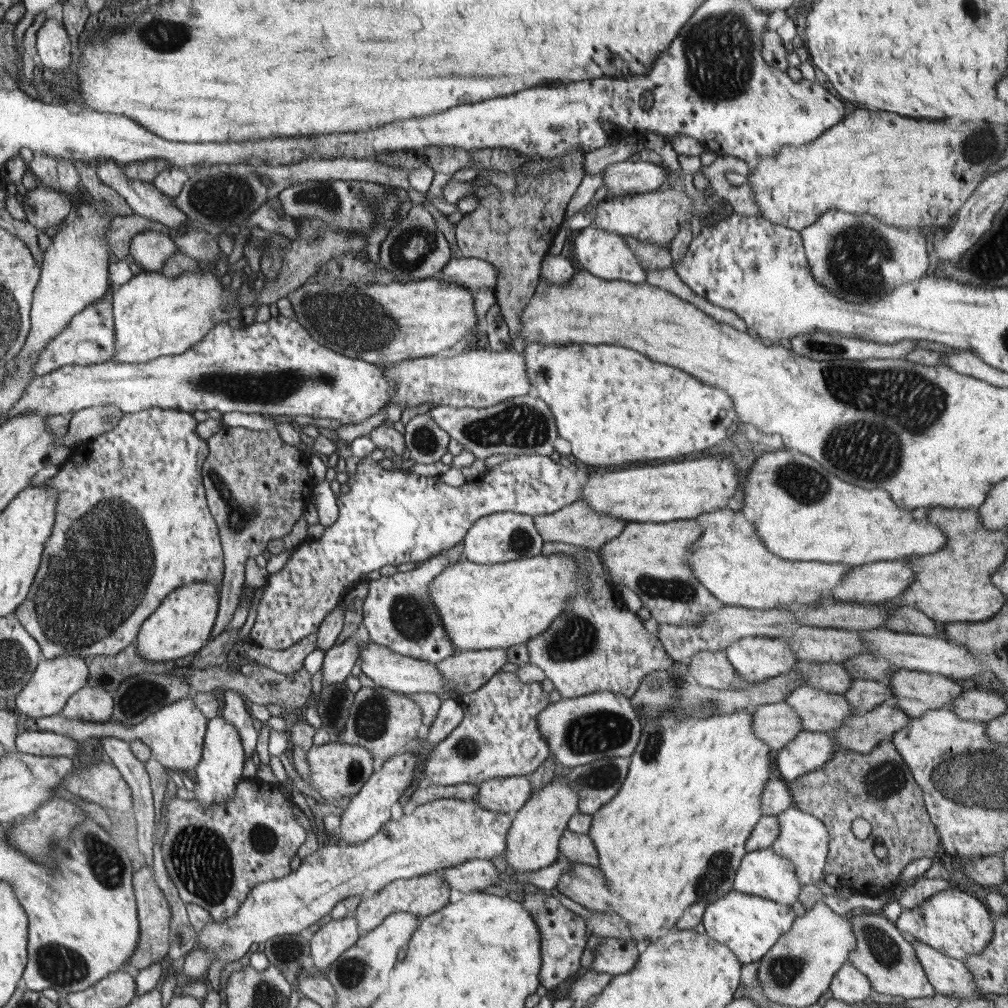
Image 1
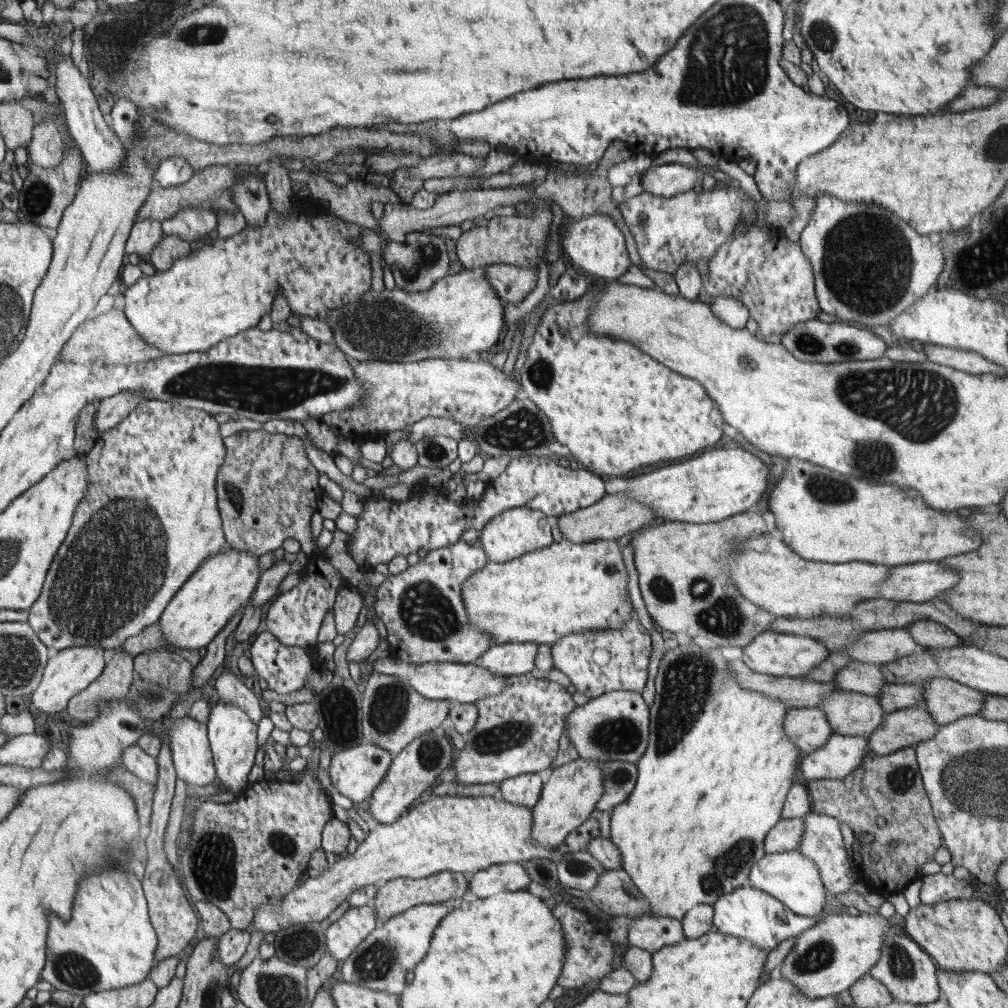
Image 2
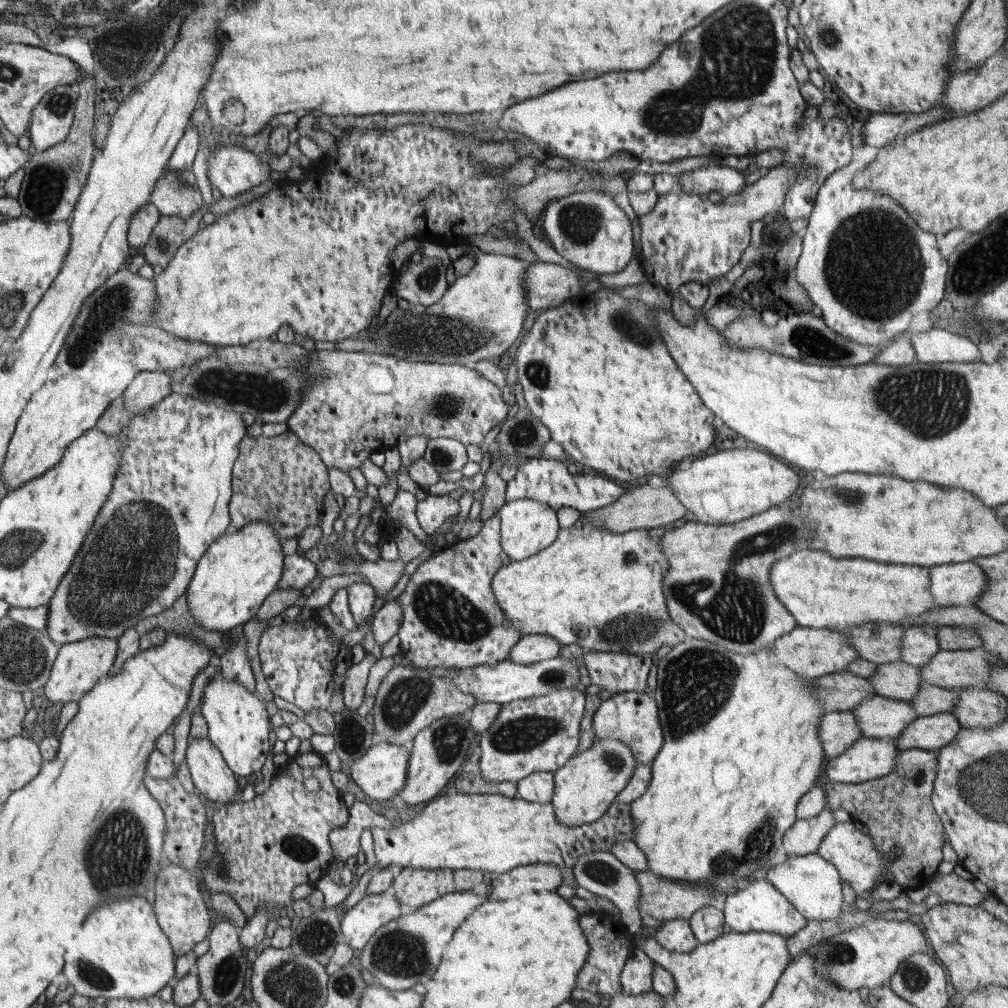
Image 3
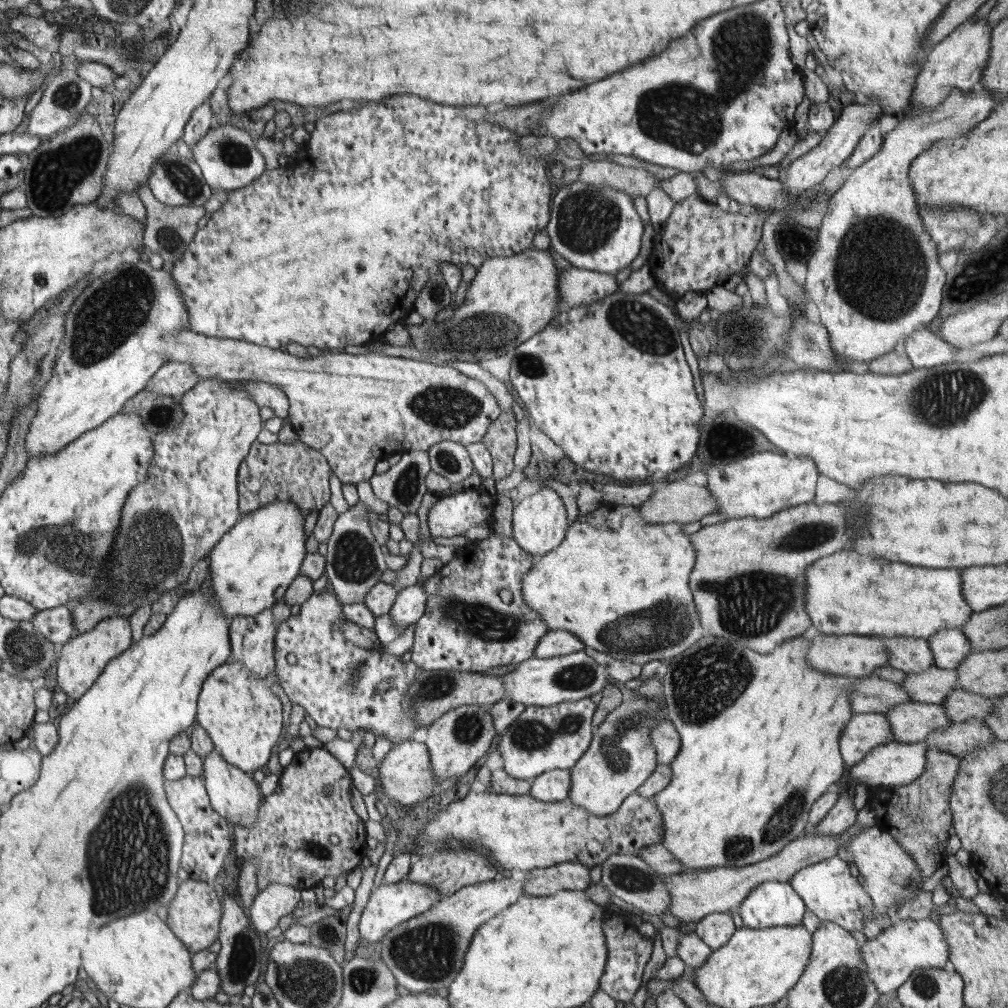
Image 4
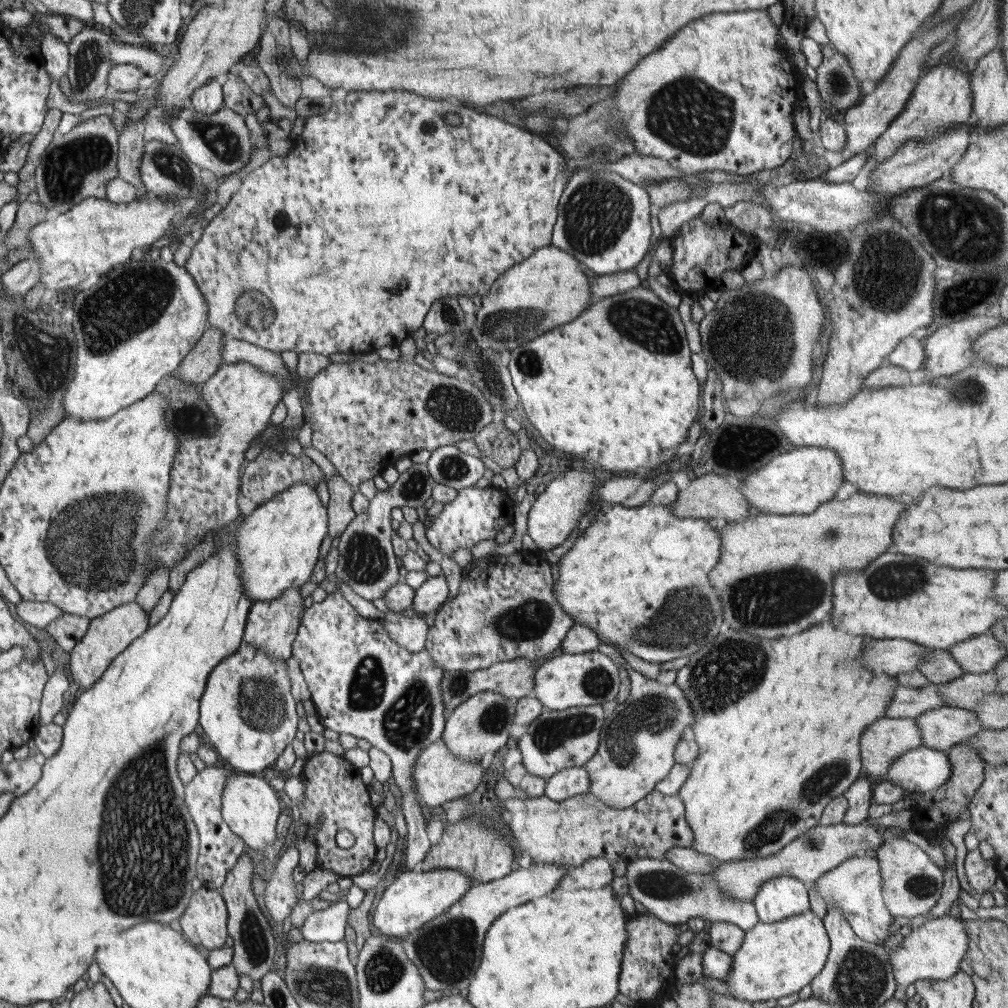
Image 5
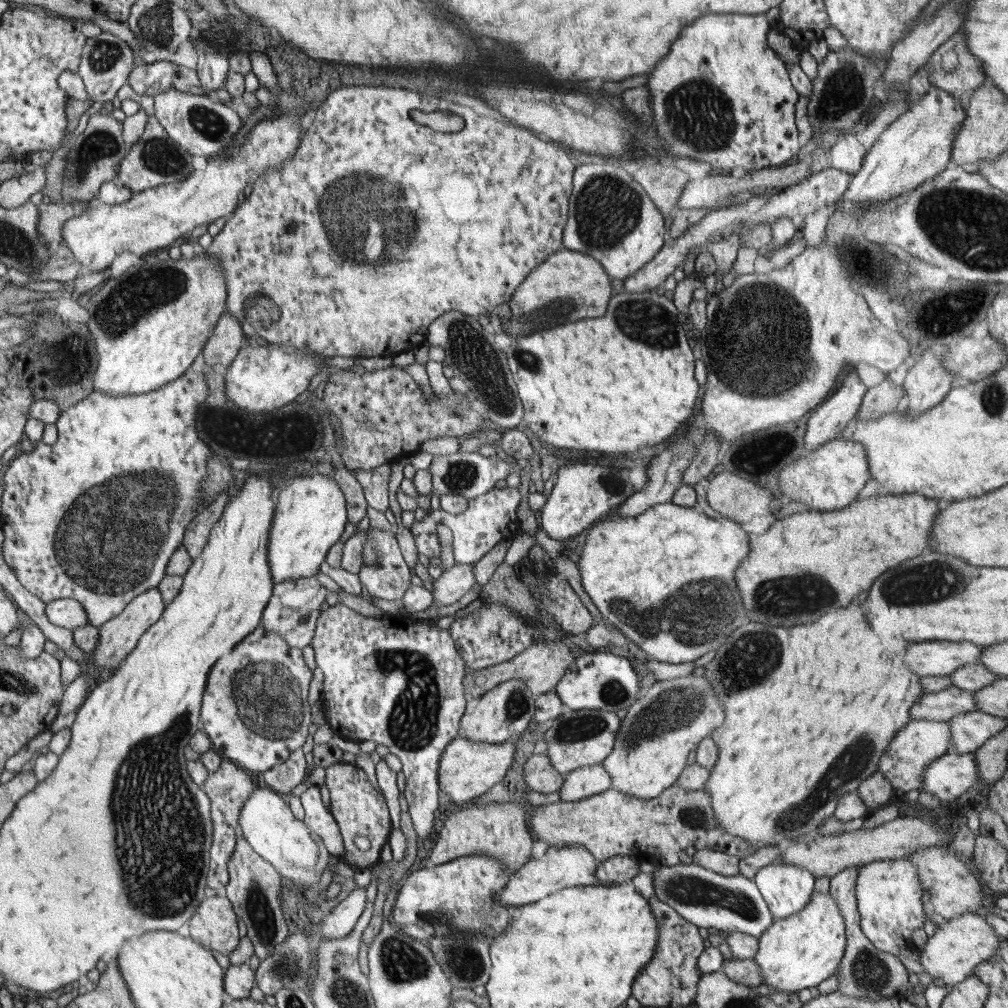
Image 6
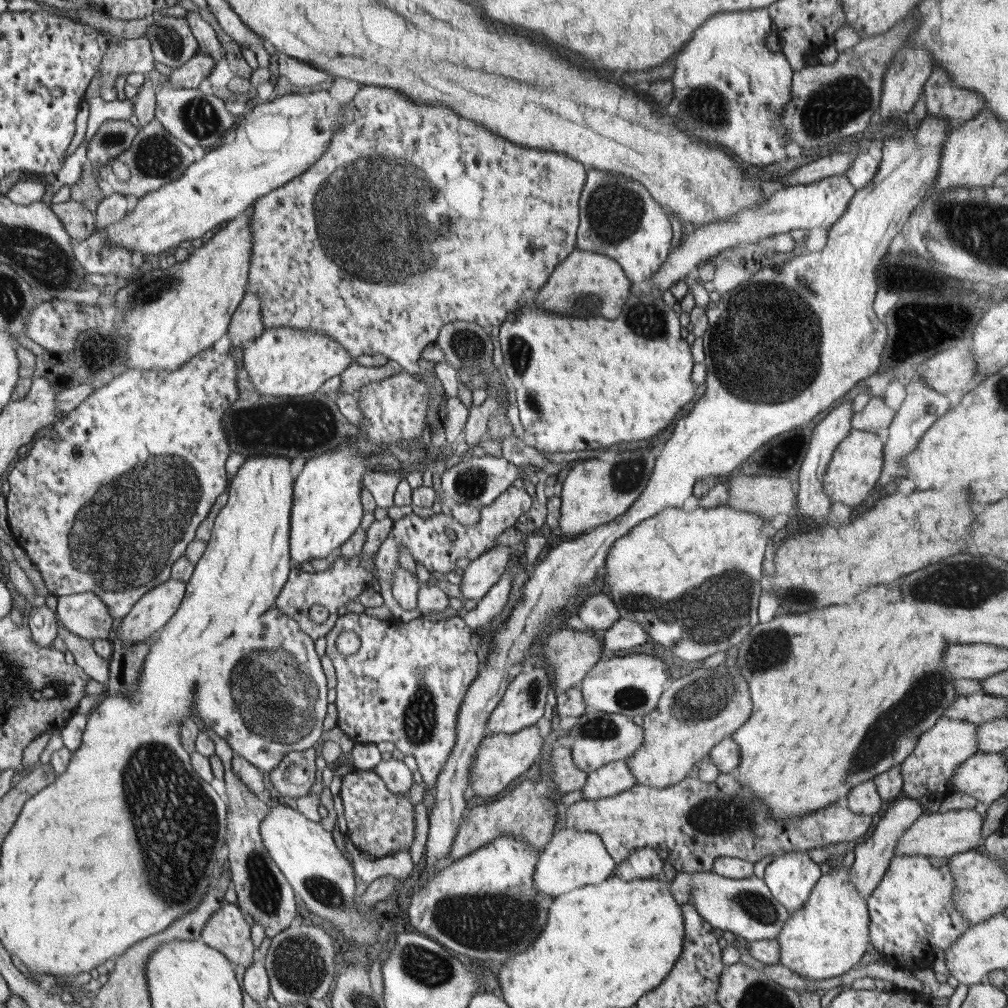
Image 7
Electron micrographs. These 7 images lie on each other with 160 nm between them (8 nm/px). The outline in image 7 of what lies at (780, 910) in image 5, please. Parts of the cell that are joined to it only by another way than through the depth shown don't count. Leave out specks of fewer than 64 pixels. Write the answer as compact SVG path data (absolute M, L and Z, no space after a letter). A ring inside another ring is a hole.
M807 851L781 852L764 871L764 882L790 912L803 908L821 877L820 865Z

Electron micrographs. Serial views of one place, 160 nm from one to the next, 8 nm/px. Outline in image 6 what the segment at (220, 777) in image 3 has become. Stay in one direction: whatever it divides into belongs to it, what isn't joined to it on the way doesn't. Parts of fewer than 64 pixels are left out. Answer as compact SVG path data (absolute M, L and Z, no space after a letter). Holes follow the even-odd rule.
M257 787L248 796L239 814L239 827L247 843L282 876L289 878L302 891L318 891L322 874L316 872L318 844L310 836L310 829L303 820L298 820L286 803L285 797L270 787Z

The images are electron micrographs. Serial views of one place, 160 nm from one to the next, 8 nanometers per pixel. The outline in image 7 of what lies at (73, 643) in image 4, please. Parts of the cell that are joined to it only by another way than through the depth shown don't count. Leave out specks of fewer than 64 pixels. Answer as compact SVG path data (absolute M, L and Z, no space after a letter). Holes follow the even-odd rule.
M167 580L145 594L122 619L116 630L116 639L129 645L156 635L180 609L186 594L187 581Z

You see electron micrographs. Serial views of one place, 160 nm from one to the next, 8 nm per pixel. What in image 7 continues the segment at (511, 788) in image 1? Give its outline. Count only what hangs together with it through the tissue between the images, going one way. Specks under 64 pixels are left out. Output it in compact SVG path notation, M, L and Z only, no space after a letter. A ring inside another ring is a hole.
M614 761L588 772L587 783L581 788L584 799L596 800L616 796L630 790L637 784L637 778L626 761Z

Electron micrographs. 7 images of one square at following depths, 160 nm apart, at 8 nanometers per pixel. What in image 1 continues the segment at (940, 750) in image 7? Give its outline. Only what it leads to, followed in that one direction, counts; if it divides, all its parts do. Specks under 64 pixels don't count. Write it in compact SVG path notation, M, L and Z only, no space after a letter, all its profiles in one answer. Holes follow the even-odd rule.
M780 701L754 707L752 732L776 751L792 743L804 730L799 714L790 704Z

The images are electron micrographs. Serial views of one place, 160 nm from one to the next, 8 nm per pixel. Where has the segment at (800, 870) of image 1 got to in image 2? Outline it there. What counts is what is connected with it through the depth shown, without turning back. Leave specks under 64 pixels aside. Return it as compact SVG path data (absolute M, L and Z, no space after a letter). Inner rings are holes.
M812 811L802 816L802 818L805 820L803 823L806 825L806 828L805 836L803 836L798 851L818 865L820 876L827 892L836 895L853 888L853 884L856 883L854 875L857 874L857 868L853 857L849 856L846 851L842 830L840 830L841 822L834 817L816 814ZM853 867L855 869L854 873L852 871Z

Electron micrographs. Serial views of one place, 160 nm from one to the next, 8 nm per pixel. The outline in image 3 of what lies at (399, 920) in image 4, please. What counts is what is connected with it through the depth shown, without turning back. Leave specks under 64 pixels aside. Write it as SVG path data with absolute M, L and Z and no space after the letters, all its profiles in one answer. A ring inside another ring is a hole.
M391 891L369 894L348 909L341 920L344 942L358 953L379 928L397 919L401 902Z

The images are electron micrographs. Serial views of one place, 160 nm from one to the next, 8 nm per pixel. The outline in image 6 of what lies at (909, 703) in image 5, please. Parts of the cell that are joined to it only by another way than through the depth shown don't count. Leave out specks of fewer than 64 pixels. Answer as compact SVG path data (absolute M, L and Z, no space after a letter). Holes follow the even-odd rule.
M950 685L940 692L925 693L910 709L914 720L949 722L959 714L977 710L977 700L973 691L965 691Z

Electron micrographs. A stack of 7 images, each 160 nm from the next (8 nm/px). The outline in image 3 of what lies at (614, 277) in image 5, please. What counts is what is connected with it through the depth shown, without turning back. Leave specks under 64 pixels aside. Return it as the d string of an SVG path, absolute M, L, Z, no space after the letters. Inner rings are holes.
M540 261L530 264L525 276L529 312L562 306L567 300L582 294L584 285L578 269Z

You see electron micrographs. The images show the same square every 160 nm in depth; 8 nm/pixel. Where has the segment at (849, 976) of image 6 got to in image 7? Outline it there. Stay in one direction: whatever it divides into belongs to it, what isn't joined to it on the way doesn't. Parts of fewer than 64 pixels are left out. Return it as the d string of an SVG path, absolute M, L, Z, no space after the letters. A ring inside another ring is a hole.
M908 796L900 797L898 800L892 801L882 819L875 826L872 837L855 846L855 861L850 868L851 879L863 897L868 898L880 884L890 866L890 861L895 858L895 848L899 839L903 841L905 833L922 815L922 808L917 799Z

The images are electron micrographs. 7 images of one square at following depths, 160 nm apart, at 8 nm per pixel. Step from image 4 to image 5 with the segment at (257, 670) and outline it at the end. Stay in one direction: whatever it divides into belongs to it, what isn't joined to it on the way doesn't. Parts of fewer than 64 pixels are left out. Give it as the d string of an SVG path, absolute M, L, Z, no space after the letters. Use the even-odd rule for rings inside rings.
M290 587L284 595L274 598L272 602L268 600L268 602L254 603L247 619L243 644L253 644L256 648L262 646L273 661L286 661L293 654L293 643L297 638L306 608L308 601L302 598L300 587Z

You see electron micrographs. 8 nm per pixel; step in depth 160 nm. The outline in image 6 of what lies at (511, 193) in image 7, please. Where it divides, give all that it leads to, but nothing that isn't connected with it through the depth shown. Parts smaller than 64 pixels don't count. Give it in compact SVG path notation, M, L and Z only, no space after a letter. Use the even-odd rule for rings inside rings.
M344 87L330 93L319 106L316 117L306 130L295 155L280 168L272 168L272 171L269 168L256 179L242 198L237 210L230 215L231 219L226 221L224 229L213 238L212 244L206 249L206 254L216 258L227 278L229 296L227 296L226 311L232 313L241 322L246 335L260 336L269 343L294 345L299 349L306 349L306 352L327 357L395 356L406 350L418 349L427 338L430 324L445 312L459 310L477 318L489 316L499 305L510 302L518 285L524 282L530 272L546 261L550 255L564 248L562 237L567 223L574 171L575 166L570 161L567 150L557 147L551 140L543 139L522 127L503 124L486 116L478 116L468 106L460 106L454 102L446 102L440 98L432 98L400 88ZM412 110L423 113L447 110L462 118L466 125L458 132L439 133L428 126L416 124L410 117ZM364 238L366 238L366 248L364 248ZM380 258L394 264L378 264ZM348 260L356 262L358 266L350 264ZM366 260L368 264L360 264Z

